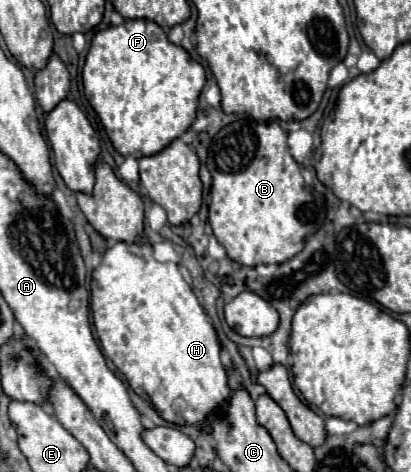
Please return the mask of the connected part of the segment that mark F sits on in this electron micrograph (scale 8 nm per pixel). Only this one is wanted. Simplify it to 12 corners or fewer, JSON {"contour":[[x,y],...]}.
{"contour":[[154,21],[94,35],[82,79],[114,149],[194,123],[206,71]]}

